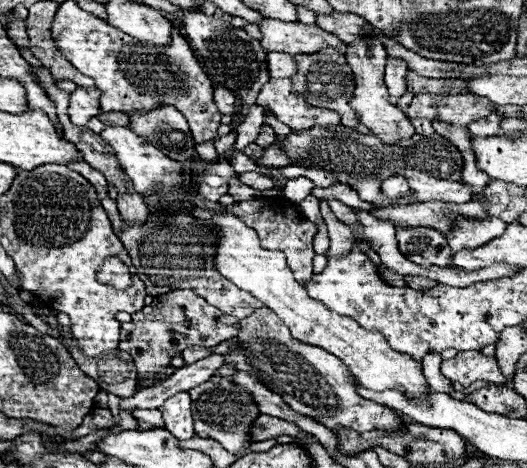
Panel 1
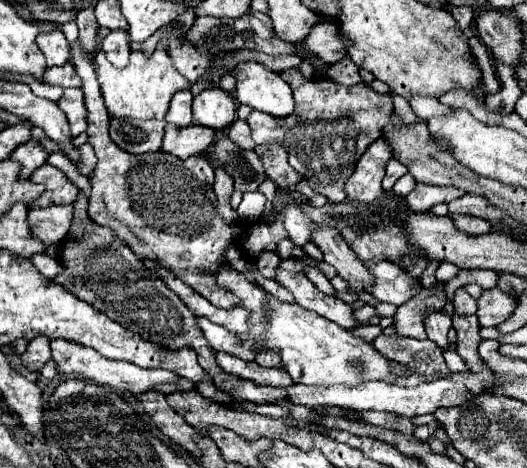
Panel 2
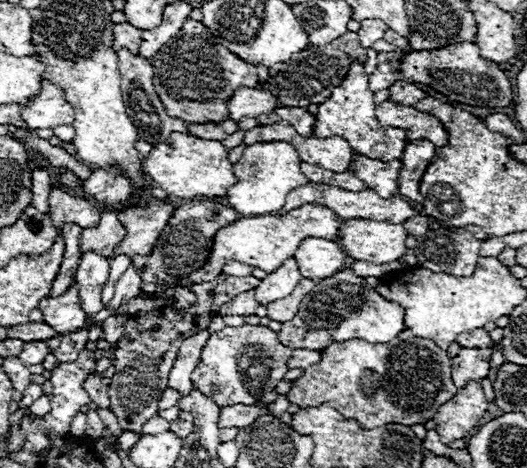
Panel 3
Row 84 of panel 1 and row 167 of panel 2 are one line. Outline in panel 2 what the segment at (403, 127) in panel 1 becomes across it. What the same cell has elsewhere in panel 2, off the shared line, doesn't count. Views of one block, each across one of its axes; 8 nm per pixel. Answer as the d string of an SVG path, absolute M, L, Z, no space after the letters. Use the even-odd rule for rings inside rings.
M378 138L368 146L368 150L362 154L360 162L356 164L354 174L348 178L344 192L346 200L356 202L374 202L382 196L382 178L386 172L386 164L392 158L392 148L384 138Z

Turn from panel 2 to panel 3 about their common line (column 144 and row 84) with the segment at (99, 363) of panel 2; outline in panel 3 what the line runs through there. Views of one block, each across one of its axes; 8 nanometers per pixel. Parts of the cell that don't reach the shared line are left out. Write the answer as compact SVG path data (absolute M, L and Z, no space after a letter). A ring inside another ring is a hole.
M378 64L378 68L370 74L370 90L378 92L384 88L390 88L396 82L398 74L392 70L390 64Z

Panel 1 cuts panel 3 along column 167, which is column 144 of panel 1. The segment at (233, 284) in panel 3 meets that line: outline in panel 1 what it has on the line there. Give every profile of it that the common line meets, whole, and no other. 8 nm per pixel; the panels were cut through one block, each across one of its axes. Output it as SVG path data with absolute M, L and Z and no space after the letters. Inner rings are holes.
M174 290L162 296L156 296L150 306L144 306L140 312L132 314L132 322L122 324L120 332L120 350L128 352L136 364L136 376L138 376L138 388L148 388L154 384L164 382L160 376L162 370L170 366L170 360L176 354L182 354L188 346L216 346L228 336L236 336L236 318L220 312L218 308L212 308L202 296L194 294L192 290ZM148 376L154 378L152 384L148 382Z

